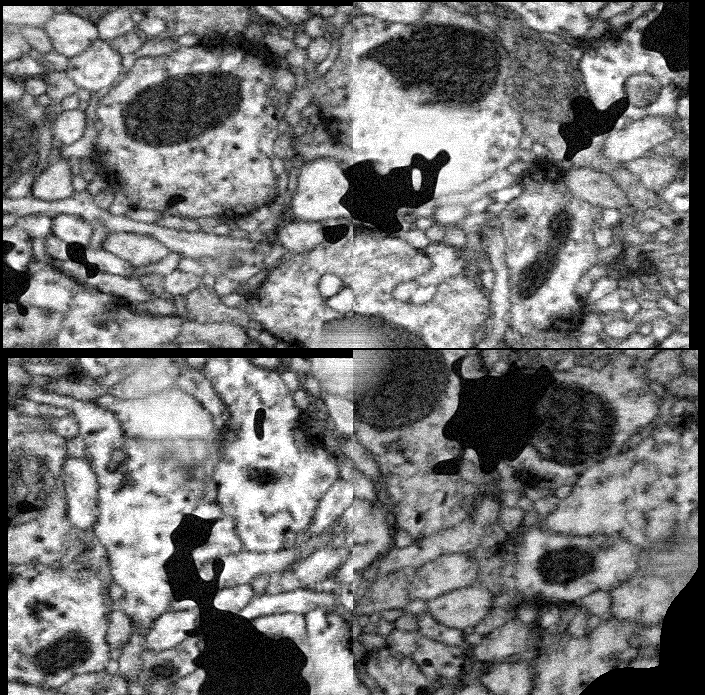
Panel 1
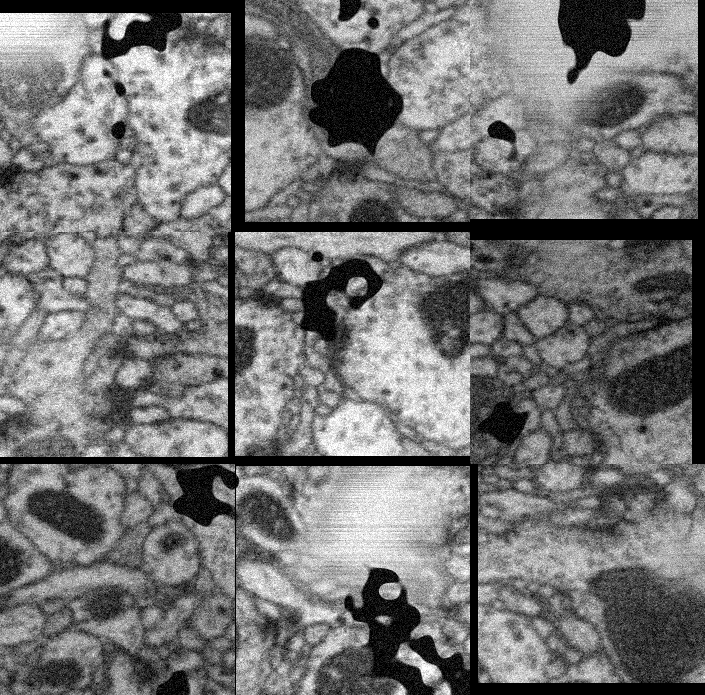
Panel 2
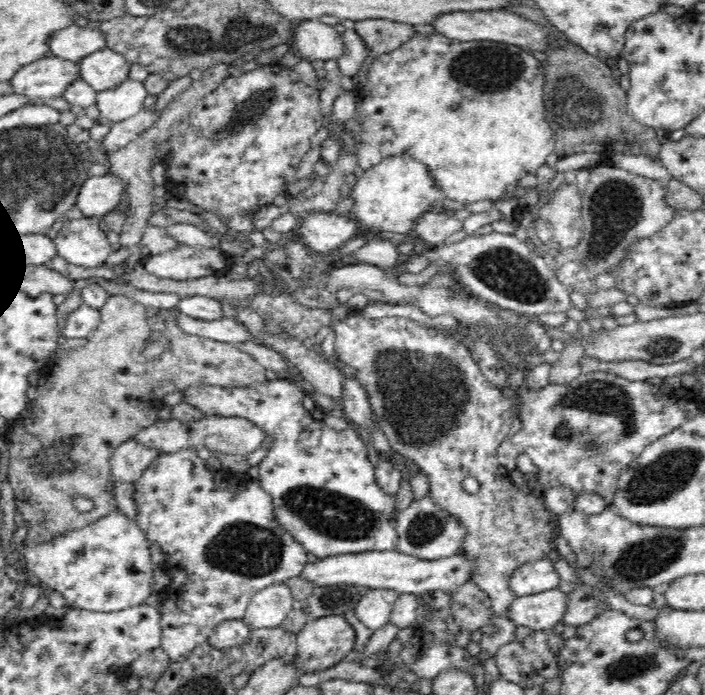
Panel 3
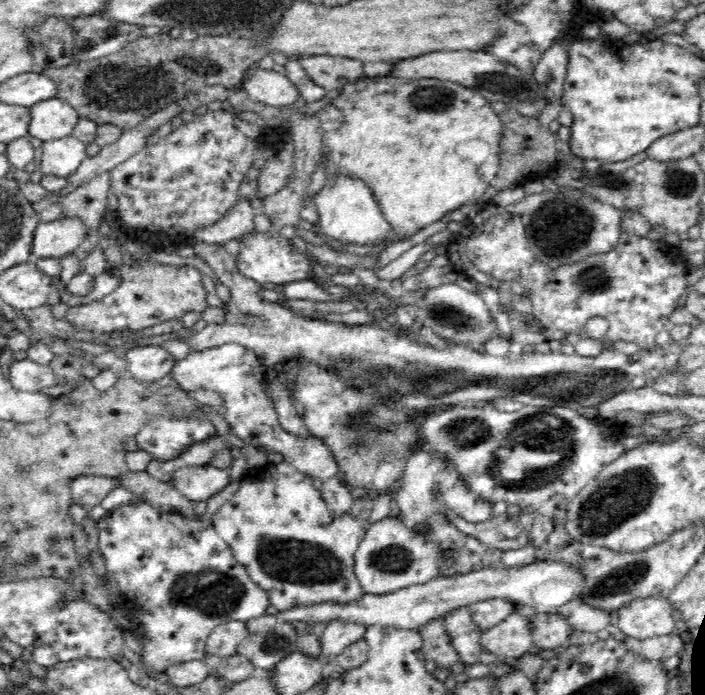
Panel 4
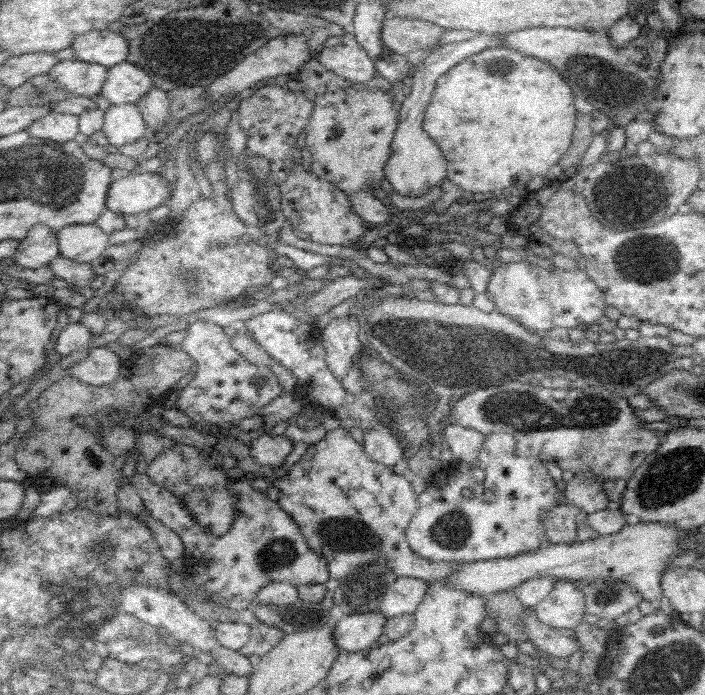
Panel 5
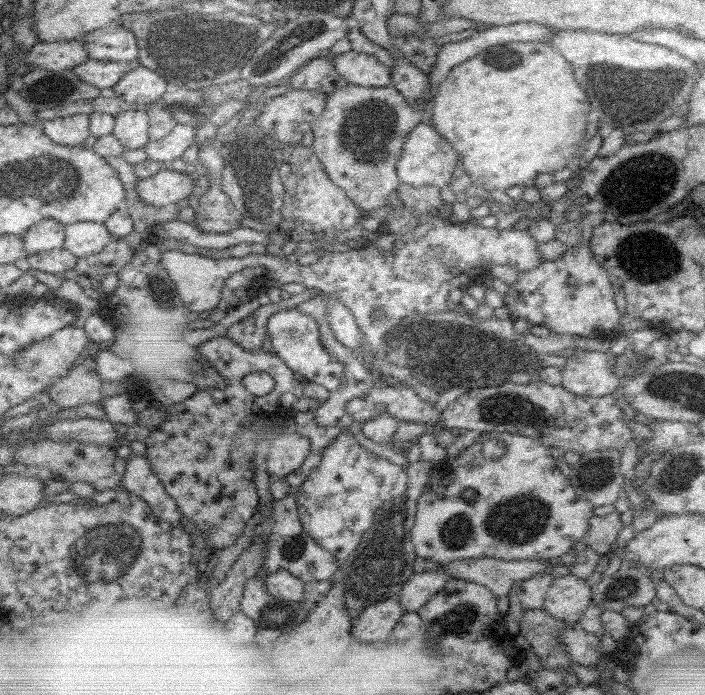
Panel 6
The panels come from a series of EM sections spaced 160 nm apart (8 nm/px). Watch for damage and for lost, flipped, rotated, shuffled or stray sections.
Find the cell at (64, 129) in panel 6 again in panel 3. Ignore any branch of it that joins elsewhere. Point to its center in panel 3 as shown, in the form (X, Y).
(32, 115)

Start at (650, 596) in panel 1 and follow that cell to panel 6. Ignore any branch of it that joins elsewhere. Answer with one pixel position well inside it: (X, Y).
(697, 588)

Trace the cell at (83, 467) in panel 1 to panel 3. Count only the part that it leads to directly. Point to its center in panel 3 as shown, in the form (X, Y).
(104, 567)

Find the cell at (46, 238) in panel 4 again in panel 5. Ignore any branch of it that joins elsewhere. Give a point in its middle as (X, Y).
(137, 193)

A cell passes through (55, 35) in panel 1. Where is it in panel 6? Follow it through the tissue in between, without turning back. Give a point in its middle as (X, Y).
(140, 85)

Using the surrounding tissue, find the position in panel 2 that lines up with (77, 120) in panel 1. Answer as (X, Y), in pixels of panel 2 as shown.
(540, 399)

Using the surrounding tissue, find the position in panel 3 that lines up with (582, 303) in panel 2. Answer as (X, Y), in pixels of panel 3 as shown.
(131, 54)

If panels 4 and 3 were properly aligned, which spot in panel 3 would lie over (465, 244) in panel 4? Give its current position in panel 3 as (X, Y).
(528, 208)

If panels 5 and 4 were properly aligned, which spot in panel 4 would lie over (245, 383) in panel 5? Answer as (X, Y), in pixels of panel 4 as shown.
(195, 417)

